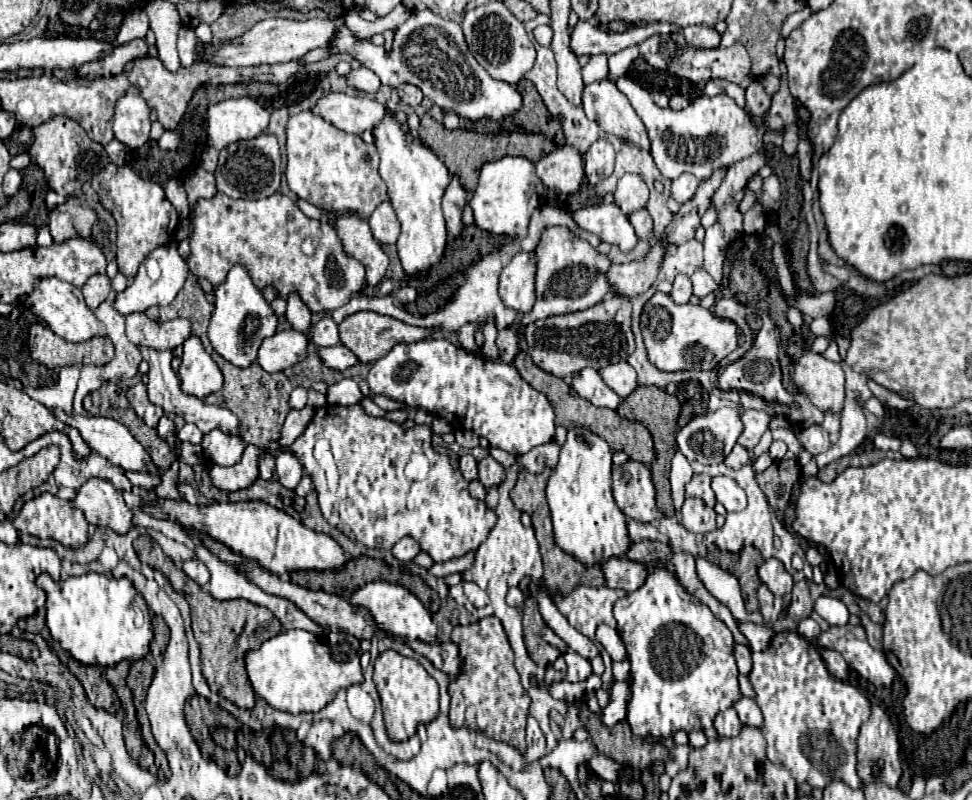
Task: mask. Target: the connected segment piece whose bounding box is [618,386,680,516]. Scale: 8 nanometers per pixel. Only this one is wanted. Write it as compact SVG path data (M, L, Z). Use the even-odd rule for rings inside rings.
M638 386L636 392L632 392L632 396L628 396L620 404L618 414L622 414L628 420L638 420L638 422L642 422L650 430L652 440L654 440L654 450L656 450L656 458L650 464L652 480L654 480L654 486L656 486L656 504L658 504L658 510L664 516L674 516L674 506L672 506L672 498L670 498L669 472L670 460L672 460L672 454L676 450L676 420L680 416L680 402L678 402L678 398L666 394L660 388Z

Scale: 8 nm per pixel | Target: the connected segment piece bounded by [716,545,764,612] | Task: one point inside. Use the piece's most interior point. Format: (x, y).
(744, 565)

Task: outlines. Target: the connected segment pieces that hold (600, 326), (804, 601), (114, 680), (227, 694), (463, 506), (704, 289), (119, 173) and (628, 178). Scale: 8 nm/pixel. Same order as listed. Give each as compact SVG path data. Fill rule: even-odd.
M608 292L604 300L592 308L536 320L524 328L528 354L538 368L558 378L574 378L584 368L602 370L608 364L626 360L634 352L636 346L630 330L630 314L630 300L624 300L624 296L612 296L612 292Z
M800 580L794 584L794 590L792 590L792 596L790 596L790 606L788 606L788 614L786 618L782 620L782 628L774 628L776 632L782 630L782 632L794 632L798 622L806 616L812 614L812 608L814 608L814 600L810 598L810 590L808 590L808 584L806 580Z
M124 660L124 662L120 662L118 666L104 670L104 678L106 678L106 680L112 684L112 688L120 694L120 700L122 700L122 702L132 702L132 698L128 696L130 688L126 686L126 676L128 676L130 664L132 664L130 660Z
M140 536L134 542L134 548L136 548L142 564L148 564L150 568L160 570L170 580L172 588L188 600L188 604L192 608L194 638L200 644L200 652L202 652L202 674L204 674L210 690L222 694L226 700L230 700L238 708L244 708L244 710L254 708L254 690L252 690L248 674L246 674L244 658L250 650L256 650L266 640L278 636L282 632L282 624L276 620L276 616L268 608L256 606L248 600L220 602L220 600L208 596L208 592L204 592L194 580L190 580L182 570L178 570L172 564L172 560L162 552L162 548L150 536Z
M326 404L322 408L316 408L308 428L292 444L292 452L302 462L304 470L312 476L314 490L318 492L320 510L330 526L370 548L392 548L400 538L412 536L420 544L420 548L432 556L434 562L446 562L464 556L470 550L476 550L494 528L496 514L488 510L484 502L468 494L468 482L464 480L464 476L460 476L460 470L452 468L448 456L434 452L434 448L430 446L430 436L430 426L414 426L410 430L404 430L400 424L388 422L386 418L368 416L360 404ZM414 452L422 452L430 460L430 472L422 482L412 482L404 474L404 468ZM318 472L336 472L336 482L330 484Z
M696 270L694 272L692 286L694 286L694 294L698 298L704 298L704 296L708 296L710 292L714 292L718 288L718 284L714 282L714 278L706 270Z
M108 164L100 174L92 178L92 188L100 196L102 206L114 216L118 224L118 268L126 278L134 278L142 260L156 246L164 246L174 238L178 226L178 212L168 202L164 188L160 184L140 178L130 166Z
M624 174L618 180L614 202L622 208L622 212L638 212L648 204L648 186L638 174Z

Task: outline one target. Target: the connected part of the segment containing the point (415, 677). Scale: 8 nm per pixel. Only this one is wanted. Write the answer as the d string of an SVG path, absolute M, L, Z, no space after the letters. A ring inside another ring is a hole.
M386 650L384 654L380 654L374 664L374 684L382 700L384 724L392 742L408 740L416 734L418 724L428 724L440 714L438 684L424 670L424 666L412 658L404 658L394 650Z

